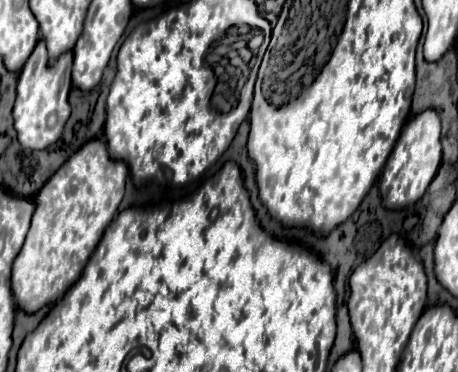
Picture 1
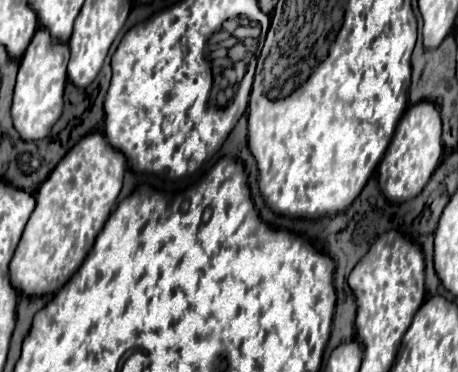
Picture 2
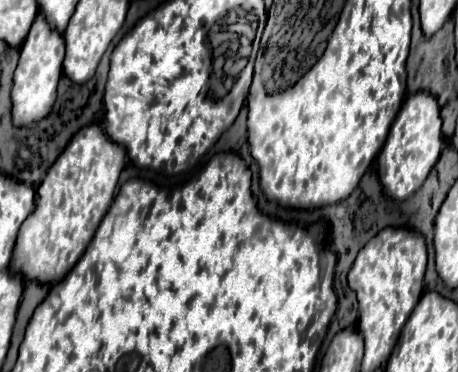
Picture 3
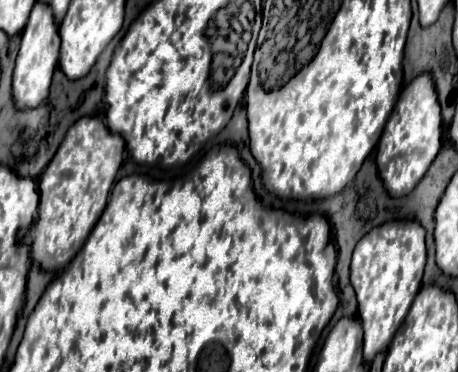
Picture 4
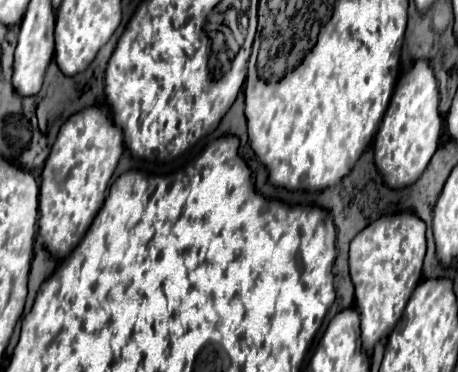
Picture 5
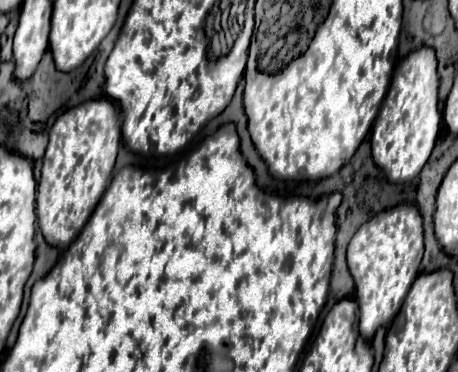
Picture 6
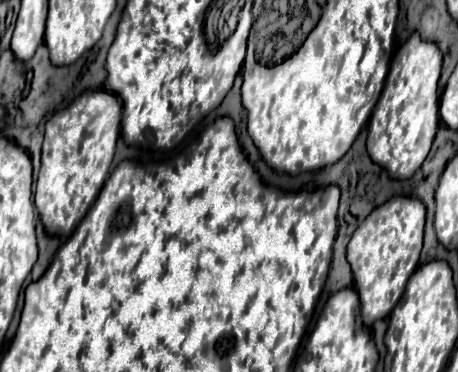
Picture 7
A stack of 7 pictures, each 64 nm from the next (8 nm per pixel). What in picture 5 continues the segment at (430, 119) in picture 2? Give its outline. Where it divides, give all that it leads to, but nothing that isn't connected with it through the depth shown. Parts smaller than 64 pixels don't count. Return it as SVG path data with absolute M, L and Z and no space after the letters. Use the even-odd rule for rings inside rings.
M414 60L412 68L406 70L396 82L388 110L374 138L374 162L390 188L404 188L416 182L436 152L442 134L438 104L438 84L430 60Z

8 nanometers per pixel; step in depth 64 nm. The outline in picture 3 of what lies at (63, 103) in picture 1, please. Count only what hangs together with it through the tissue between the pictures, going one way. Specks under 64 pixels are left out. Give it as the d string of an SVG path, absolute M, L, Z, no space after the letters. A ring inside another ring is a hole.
M38 12L26 40L20 46L20 60L14 72L14 88L12 88L12 118L16 126L26 126L44 118L56 100L56 86L62 74L62 60L64 60L64 38L60 32L52 32L44 14Z

